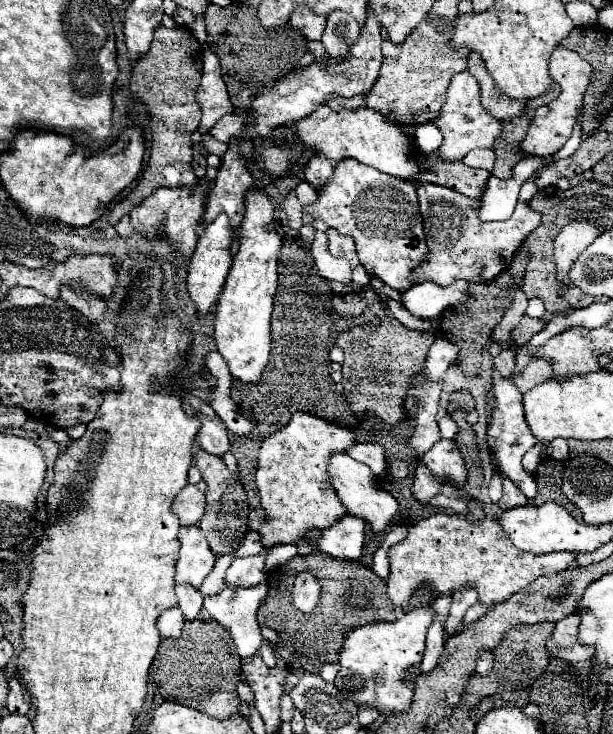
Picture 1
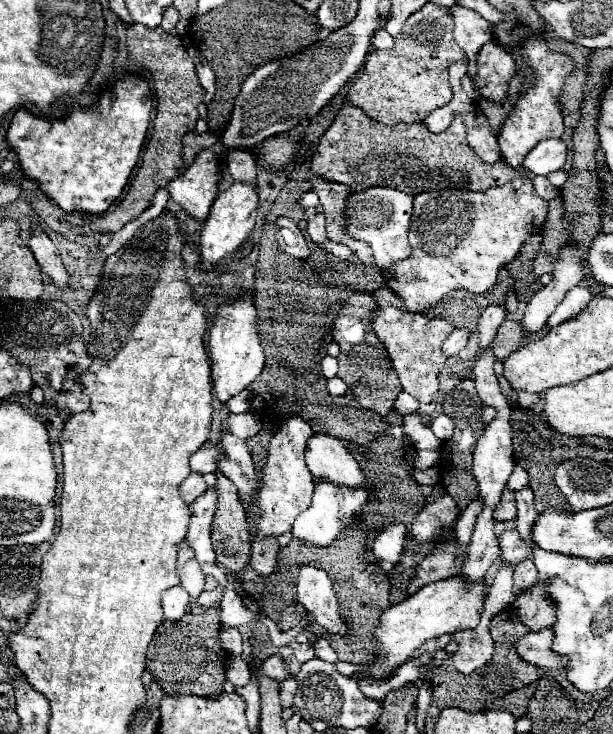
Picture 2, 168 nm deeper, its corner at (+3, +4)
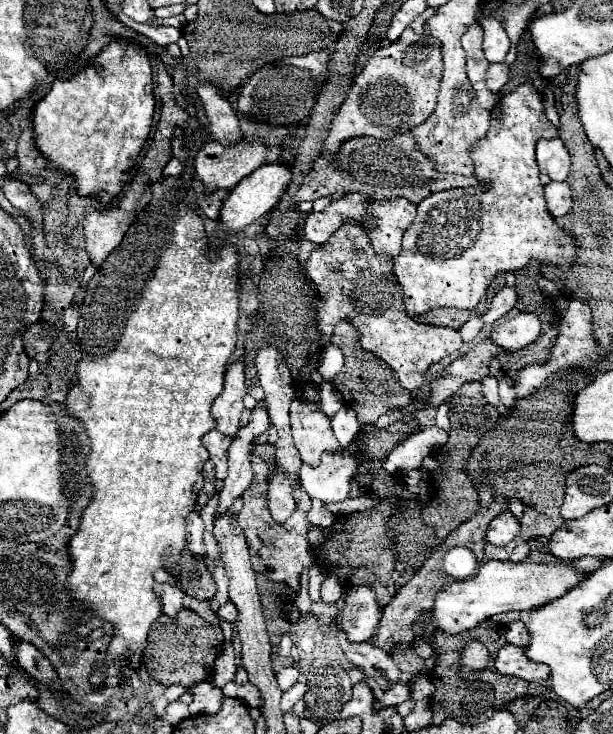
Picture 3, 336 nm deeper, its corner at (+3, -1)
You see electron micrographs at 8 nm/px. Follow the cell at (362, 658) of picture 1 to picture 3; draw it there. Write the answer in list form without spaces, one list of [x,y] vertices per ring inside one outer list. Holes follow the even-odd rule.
[[[530,559],[522,563],[510,561],[488,561],[482,563],[478,573],[466,581],[452,581],[440,589],[434,601],[434,609],[428,613],[428,623],[434,631],[442,631],[448,635],[458,635],[462,631],[474,629],[484,619],[490,619],[496,613],[506,613],[512,609],[532,609],[544,605],[568,589],[572,589],[584,573],[574,571],[568,565],[548,565],[548,563],[534,563]]]

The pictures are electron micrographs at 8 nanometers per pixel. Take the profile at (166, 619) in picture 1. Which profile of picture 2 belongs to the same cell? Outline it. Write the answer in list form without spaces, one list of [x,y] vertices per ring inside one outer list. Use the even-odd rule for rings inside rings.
[[[182,586],[168,588],[162,594],[162,608],[166,620],[180,620],[180,616],[184,616],[190,610],[188,606],[190,606],[190,596],[188,592],[184,592]]]

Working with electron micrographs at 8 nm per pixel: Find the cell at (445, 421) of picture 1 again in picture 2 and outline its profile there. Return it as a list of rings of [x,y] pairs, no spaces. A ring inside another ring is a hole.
[[[440,413],[432,420],[432,432],[444,442],[444,440],[448,440],[452,436],[454,422],[445,413]]]

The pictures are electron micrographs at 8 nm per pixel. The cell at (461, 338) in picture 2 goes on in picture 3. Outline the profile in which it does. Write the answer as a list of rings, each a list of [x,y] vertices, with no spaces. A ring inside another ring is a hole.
[[[480,317],[468,319],[468,321],[460,327],[460,337],[462,337],[462,341],[464,341],[464,343],[472,343],[474,337],[478,335],[478,331],[480,331],[482,327],[484,327],[484,323],[482,323]]]

